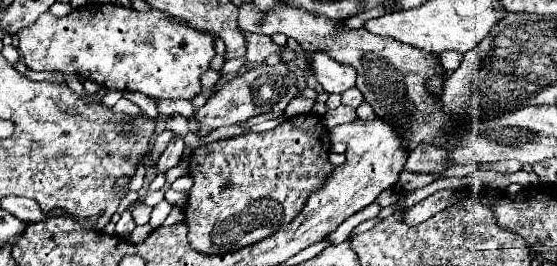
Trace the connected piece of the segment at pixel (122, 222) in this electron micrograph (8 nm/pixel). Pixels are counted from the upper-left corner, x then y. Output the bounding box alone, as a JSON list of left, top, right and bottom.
[116,197,145,237]

